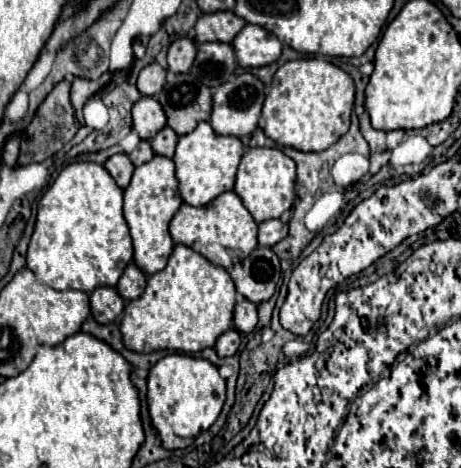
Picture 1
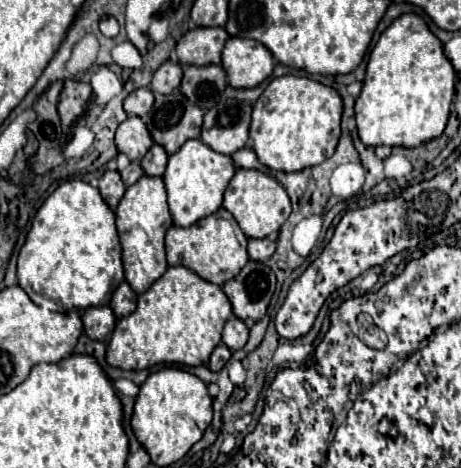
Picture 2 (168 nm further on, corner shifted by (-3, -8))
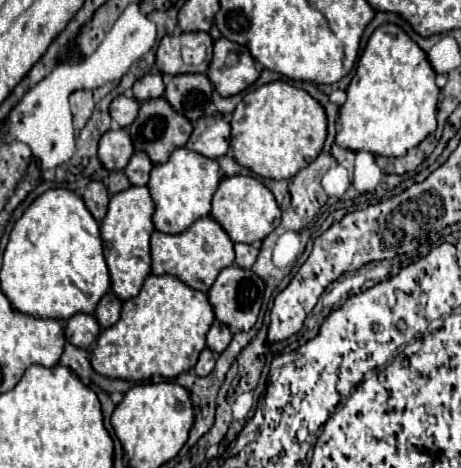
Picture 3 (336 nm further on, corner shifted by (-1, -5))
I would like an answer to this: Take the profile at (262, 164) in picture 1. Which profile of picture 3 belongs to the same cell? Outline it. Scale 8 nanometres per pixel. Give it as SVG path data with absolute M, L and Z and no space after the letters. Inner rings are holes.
M234 175L224 177L212 197L212 209L210 217L222 225L222 229L228 233L232 243L258 243L268 233L276 229L280 223L280 209L272 197L272 193L254 177L248 175Z

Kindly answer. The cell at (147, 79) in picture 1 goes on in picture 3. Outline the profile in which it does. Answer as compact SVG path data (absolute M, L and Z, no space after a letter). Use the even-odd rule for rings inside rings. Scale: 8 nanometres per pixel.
M116 97L110 105L110 117L112 121L118 123L118 127L126 129L134 119L136 119L136 113L138 113L138 101L132 99L132 97Z

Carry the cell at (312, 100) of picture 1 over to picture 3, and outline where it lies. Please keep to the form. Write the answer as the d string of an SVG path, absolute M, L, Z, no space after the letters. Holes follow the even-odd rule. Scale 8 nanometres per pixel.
M272 81L248 91L236 105L230 119L230 151L238 165L264 179L294 177L304 165L312 163L326 139L326 113L306 91L286 81Z

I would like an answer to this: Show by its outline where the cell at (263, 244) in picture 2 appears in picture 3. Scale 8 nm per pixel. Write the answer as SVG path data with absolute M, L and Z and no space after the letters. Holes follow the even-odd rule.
M236 243L234 253L236 253L234 265L242 267L242 269L250 269L258 257L258 249L254 245L244 245L244 243Z

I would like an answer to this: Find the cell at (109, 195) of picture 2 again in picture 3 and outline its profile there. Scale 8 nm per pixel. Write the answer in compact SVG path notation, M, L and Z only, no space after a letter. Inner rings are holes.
M92 181L92 183L88 183L82 199L84 199L86 209L92 213L92 217L96 221L102 221L104 215L106 215L106 209L108 209L108 201L110 201L108 189L102 183Z

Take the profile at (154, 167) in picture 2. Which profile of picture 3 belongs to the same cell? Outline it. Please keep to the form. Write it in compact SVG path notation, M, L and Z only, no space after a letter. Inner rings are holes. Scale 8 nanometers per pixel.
M134 153L128 167L124 169L130 185L146 185L148 177L150 177L150 169L152 165L148 165L148 157L144 157L144 153Z

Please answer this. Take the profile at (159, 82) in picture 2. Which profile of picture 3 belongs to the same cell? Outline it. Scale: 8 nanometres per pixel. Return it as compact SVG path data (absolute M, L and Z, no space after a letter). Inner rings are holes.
M152 71L144 77L140 77L134 85L132 85L132 93L136 101L148 101L148 99L158 99L164 95L164 81L160 77L160 73Z

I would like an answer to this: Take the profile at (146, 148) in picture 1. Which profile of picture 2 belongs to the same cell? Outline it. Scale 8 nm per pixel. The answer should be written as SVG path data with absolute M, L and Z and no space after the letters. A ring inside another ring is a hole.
M132 162L132 164L130 164L128 168L124 168L120 174L122 174L122 180L124 180L128 186L132 186L132 184L144 174L144 170L142 170L142 166L140 166L138 162Z

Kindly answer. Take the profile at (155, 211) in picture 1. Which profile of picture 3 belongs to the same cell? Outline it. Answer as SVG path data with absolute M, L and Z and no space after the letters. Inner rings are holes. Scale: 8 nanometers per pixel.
M128 187L122 193L110 197L108 213L100 221L100 237L104 247L104 259L110 271L112 291L128 301L140 293L140 285L150 275L150 235L154 233L152 225L154 203L148 193L148 187Z

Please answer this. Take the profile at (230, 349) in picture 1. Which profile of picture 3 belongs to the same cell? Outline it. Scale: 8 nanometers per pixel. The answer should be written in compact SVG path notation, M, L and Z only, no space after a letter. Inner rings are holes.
M204 349L194 365L194 373L198 377L206 377L212 369L214 369L214 363L216 363L216 355L210 351L210 349Z

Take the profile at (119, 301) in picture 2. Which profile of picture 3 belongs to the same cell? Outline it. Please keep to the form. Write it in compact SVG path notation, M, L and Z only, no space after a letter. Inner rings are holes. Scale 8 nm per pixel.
M108 291L100 299L100 303L98 303L96 311L94 311L94 317L96 317L100 329L112 327L120 319L120 309L122 309L122 301L112 291Z

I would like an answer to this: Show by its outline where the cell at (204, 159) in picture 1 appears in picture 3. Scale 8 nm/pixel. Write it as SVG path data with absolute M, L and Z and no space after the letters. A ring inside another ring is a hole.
M176 149L172 157L164 165L156 165L150 171L148 189L154 201L154 229L160 233L182 233L196 219L206 217L210 213L212 195L222 179L222 171L214 159L200 157L188 149Z

